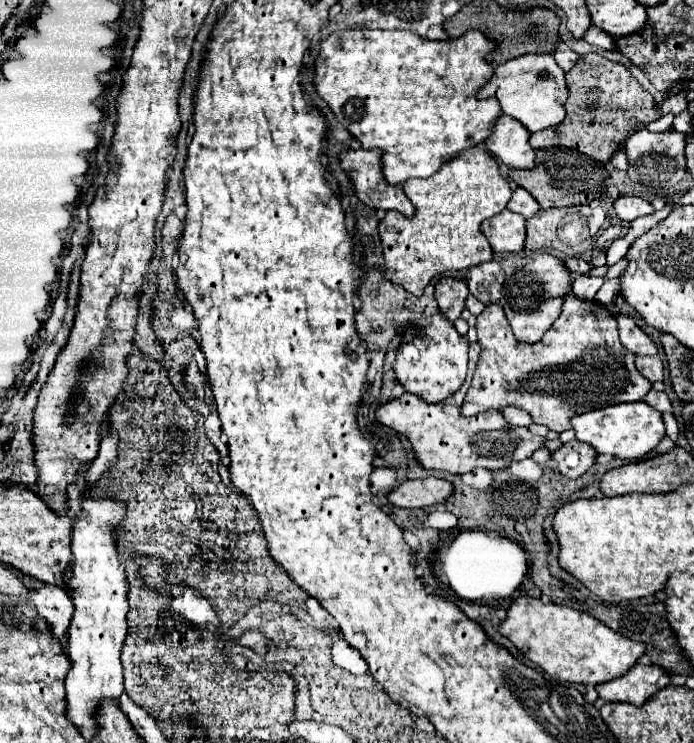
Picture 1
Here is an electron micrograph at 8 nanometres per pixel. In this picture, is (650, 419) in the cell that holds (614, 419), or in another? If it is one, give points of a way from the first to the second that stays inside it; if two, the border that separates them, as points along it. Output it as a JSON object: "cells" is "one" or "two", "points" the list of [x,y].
{"cells":"one","points":[[632,421]]}

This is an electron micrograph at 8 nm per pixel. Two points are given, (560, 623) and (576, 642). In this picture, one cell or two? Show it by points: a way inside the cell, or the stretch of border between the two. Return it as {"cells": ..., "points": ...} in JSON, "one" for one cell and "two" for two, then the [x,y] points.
{"cells":"one","points":[[571,629]]}

